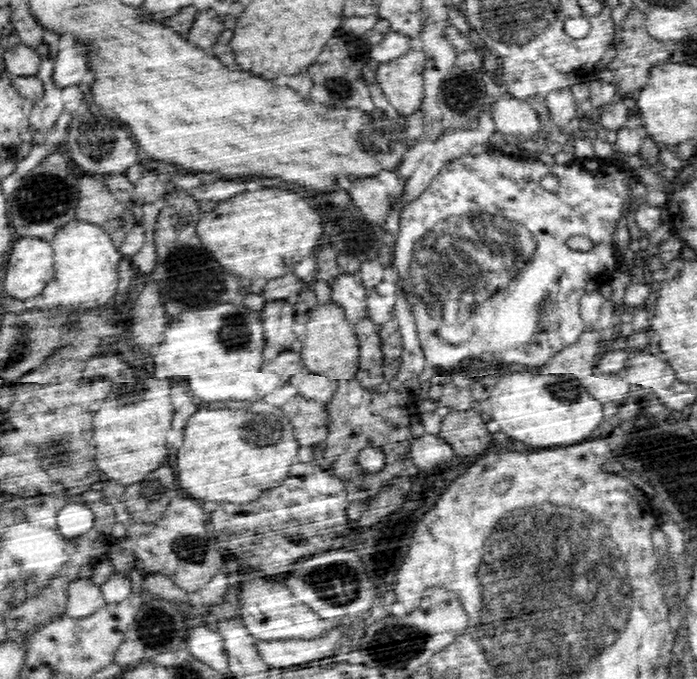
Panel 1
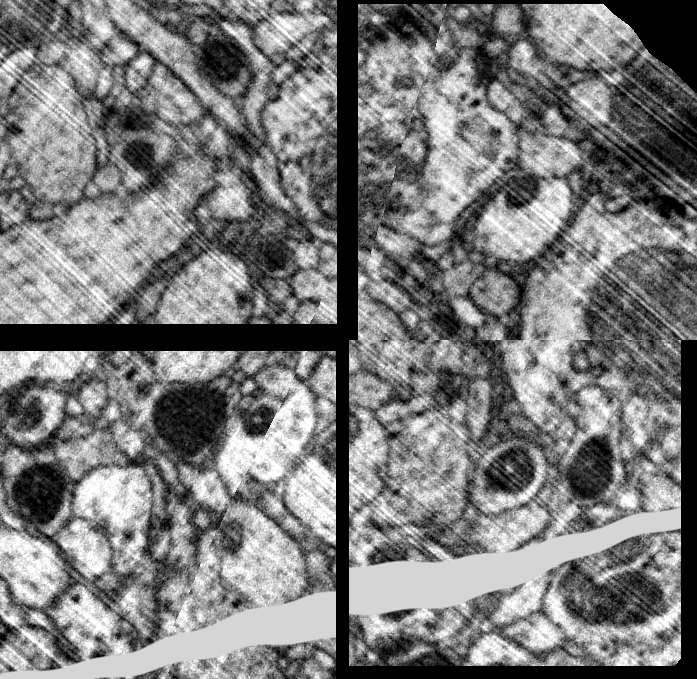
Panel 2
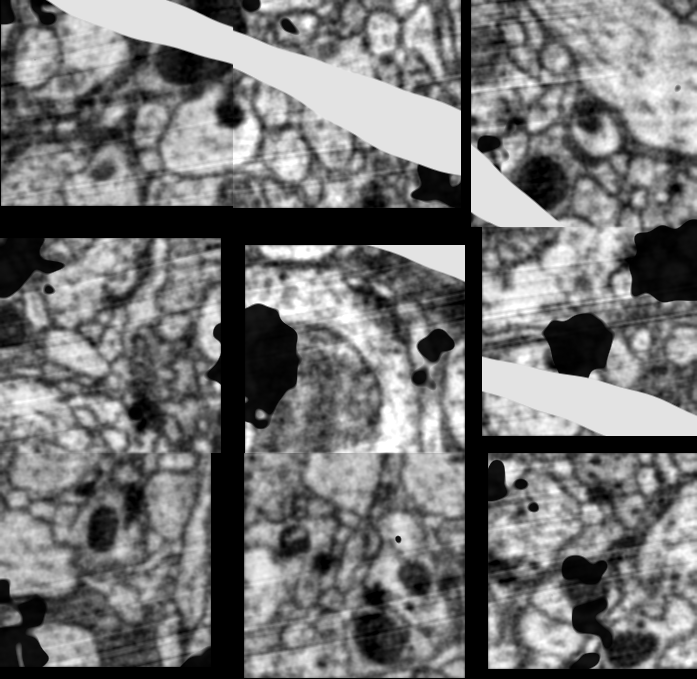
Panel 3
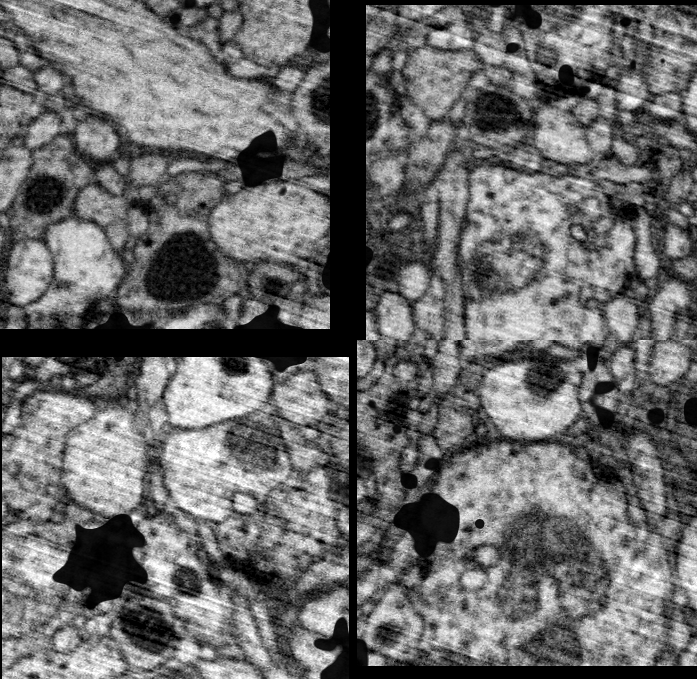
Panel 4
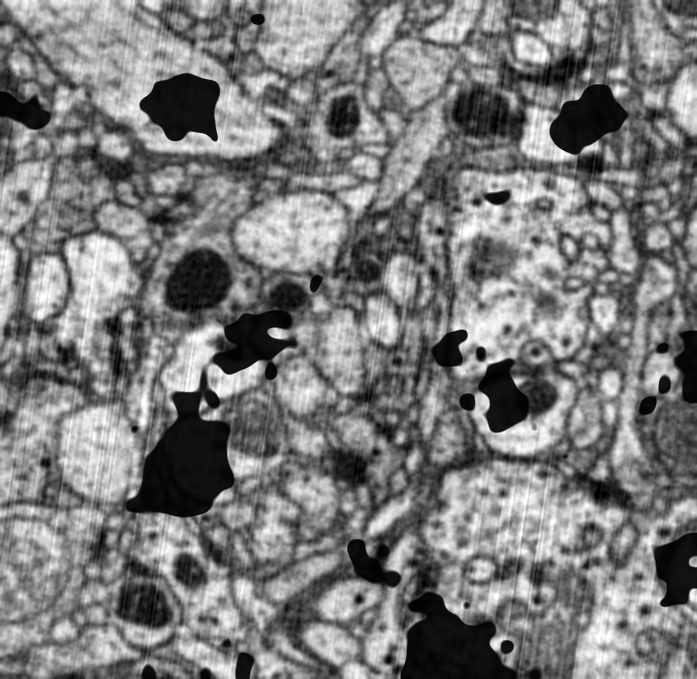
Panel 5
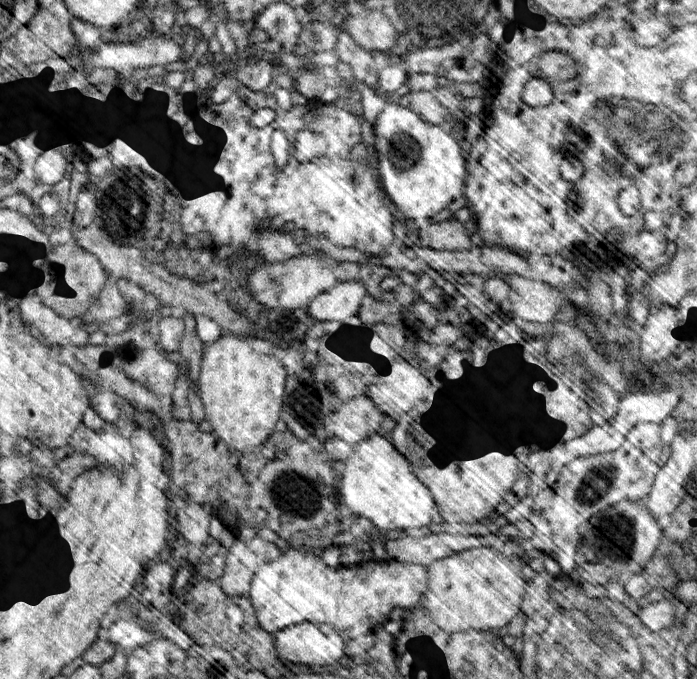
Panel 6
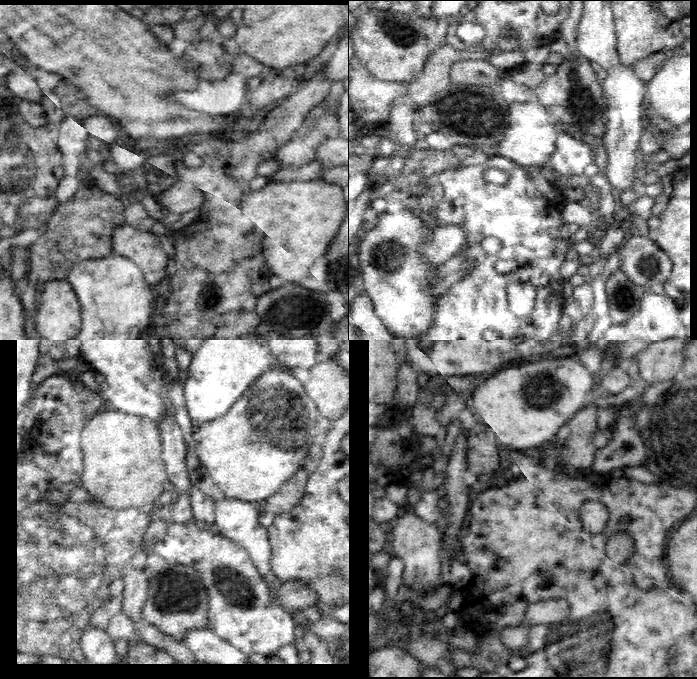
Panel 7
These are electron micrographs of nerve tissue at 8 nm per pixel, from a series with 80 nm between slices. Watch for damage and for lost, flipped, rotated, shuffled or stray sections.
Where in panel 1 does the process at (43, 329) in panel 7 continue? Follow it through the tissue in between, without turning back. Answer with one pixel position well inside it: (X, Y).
(30, 264)

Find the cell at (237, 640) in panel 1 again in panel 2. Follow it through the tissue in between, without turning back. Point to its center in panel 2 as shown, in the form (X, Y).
(535, 632)

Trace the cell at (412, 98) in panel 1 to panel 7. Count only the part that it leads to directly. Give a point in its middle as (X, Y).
(394, 48)

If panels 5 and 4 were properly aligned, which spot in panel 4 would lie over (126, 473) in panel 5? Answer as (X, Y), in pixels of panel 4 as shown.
(128, 490)

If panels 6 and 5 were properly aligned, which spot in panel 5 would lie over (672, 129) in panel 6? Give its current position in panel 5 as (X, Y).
(550, 669)

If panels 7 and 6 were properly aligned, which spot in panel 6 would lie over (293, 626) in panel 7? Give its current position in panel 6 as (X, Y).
(641, 417)

